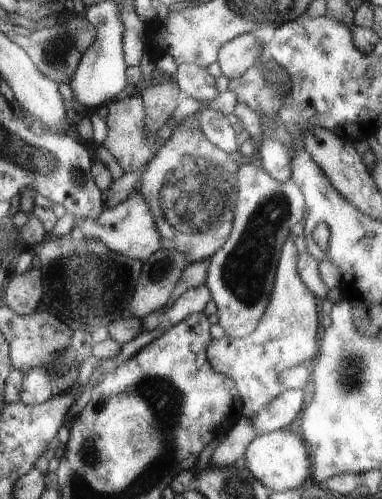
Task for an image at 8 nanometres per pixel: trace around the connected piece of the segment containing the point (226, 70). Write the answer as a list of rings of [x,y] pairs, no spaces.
[[[243,33],[231,38],[219,48],[216,62],[221,76],[233,80],[241,76],[249,66],[257,62],[263,42],[256,34]]]

